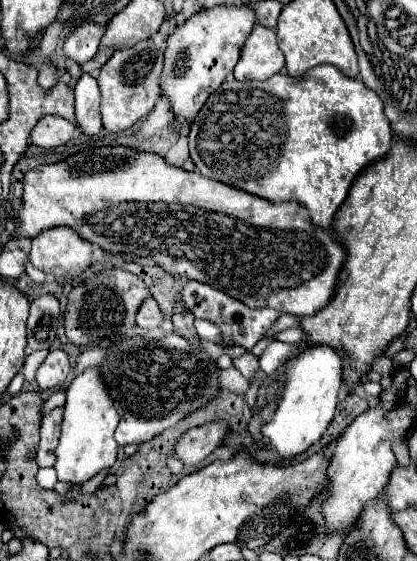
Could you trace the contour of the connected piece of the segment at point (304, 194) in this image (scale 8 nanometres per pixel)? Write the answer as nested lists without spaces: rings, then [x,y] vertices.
[[[325,64],[311,68],[303,78],[279,72],[267,80],[225,80],[221,90],[207,98],[191,122],[187,138],[191,160],[203,176],[271,202],[297,200],[309,210],[313,224],[331,228],[333,216],[345,200],[353,178],[367,164],[389,152],[391,126],[385,118],[381,98],[373,90],[367,90],[359,78],[345,78],[335,66]]]

